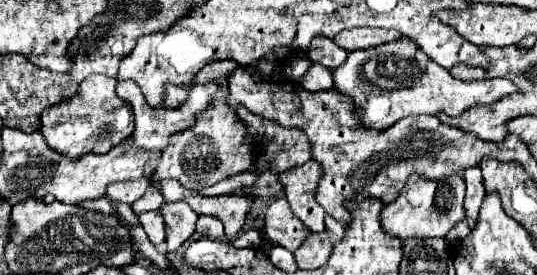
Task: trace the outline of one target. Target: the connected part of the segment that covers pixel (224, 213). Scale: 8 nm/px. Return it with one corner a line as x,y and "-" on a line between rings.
228,194
228,196
212,196
212,198
202,196
202,212
196,214
216,216
218,220
222,220
226,236
234,238
242,230
246,214
252,208
252,202
254,198
244,194

